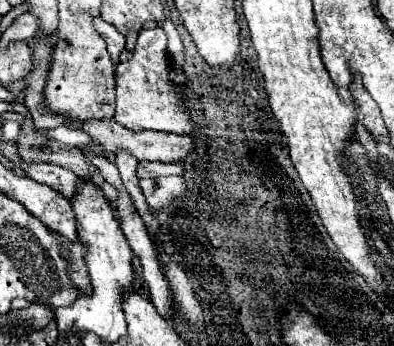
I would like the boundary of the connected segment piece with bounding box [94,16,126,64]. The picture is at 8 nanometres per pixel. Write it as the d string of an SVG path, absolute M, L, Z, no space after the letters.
M100 16L94 18L94 28L96 28L96 32L104 38L104 42L108 44L108 52L110 52L114 64L118 64L118 54L120 54L120 52L124 50L124 46L126 46L126 38L124 38L112 24L104 22Z

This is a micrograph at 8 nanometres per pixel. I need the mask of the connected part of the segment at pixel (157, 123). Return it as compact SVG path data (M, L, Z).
M156 26L152 30L142 30L132 58L116 66L116 120L132 132L160 130L190 134L196 128L192 122L192 114L186 108L186 94L182 86L170 80L170 60L166 48L168 38L162 28Z

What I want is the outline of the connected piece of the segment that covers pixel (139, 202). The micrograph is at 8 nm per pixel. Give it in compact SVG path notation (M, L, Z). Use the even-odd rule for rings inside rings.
M118 152L118 154L116 154L116 166L118 166L118 170L120 170L120 178L122 178L126 190L128 190L128 194L130 194L130 198L132 198L132 204L134 204L136 212L138 212L140 218L144 220L144 224L146 224L150 236L154 236L154 234L158 232L158 224L156 224L156 218L152 216L150 206L146 204L146 198L142 196L142 190L140 190L140 184L138 184L138 182L140 182L138 176L136 176L138 160L136 160L134 156L126 154L126 152Z

